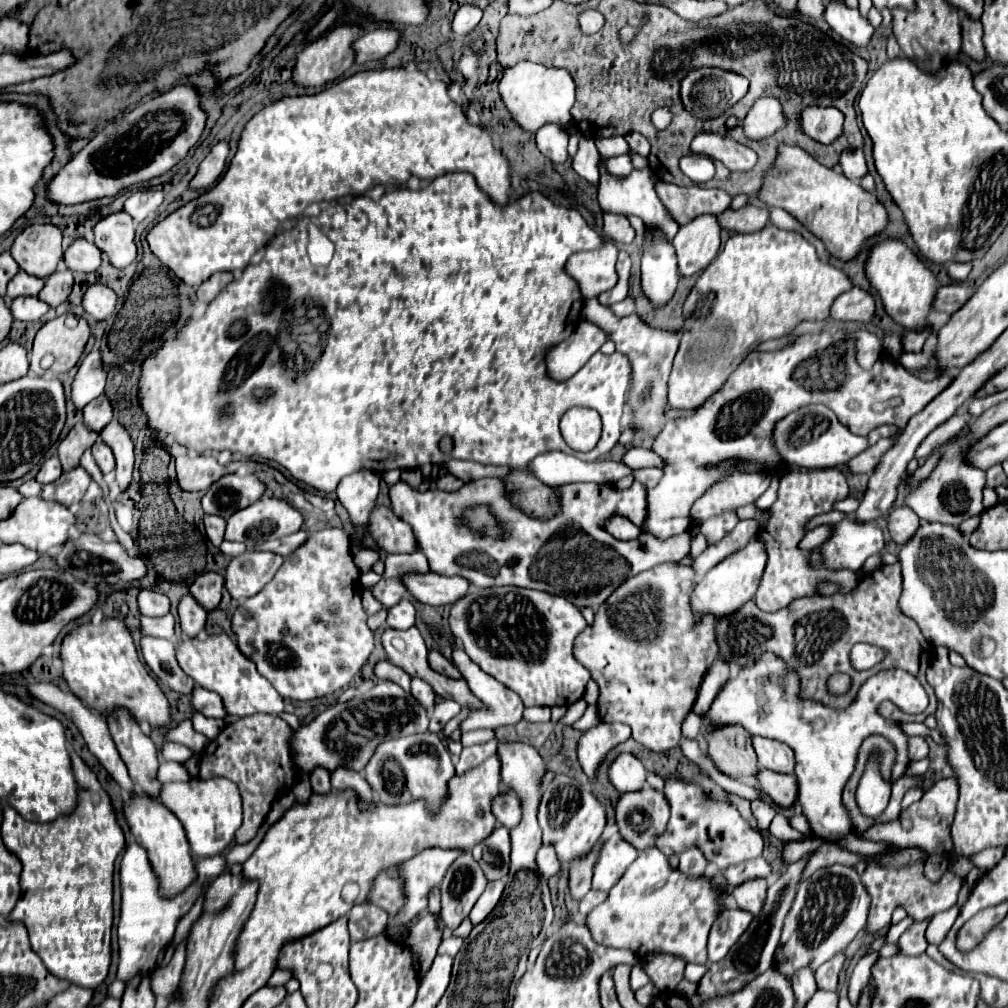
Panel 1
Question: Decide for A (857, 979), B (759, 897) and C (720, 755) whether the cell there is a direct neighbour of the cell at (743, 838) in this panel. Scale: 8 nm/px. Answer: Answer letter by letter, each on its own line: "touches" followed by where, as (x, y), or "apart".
A: apart
B: apart
C: apart

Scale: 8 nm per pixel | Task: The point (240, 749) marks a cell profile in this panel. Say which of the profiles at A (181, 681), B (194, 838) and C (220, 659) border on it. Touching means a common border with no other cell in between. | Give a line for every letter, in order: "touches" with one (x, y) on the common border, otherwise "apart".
A: apart
B: touches (239, 794)
C: touches (259, 712)

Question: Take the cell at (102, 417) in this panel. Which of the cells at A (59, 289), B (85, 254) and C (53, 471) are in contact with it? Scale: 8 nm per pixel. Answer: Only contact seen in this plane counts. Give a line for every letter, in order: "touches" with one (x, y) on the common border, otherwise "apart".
A: apart
B: apart
C: apart

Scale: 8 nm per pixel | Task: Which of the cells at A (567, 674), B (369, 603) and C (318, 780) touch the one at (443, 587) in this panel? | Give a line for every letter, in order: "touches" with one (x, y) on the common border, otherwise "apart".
A: touches (461, 595)
B: apart
C: apart

